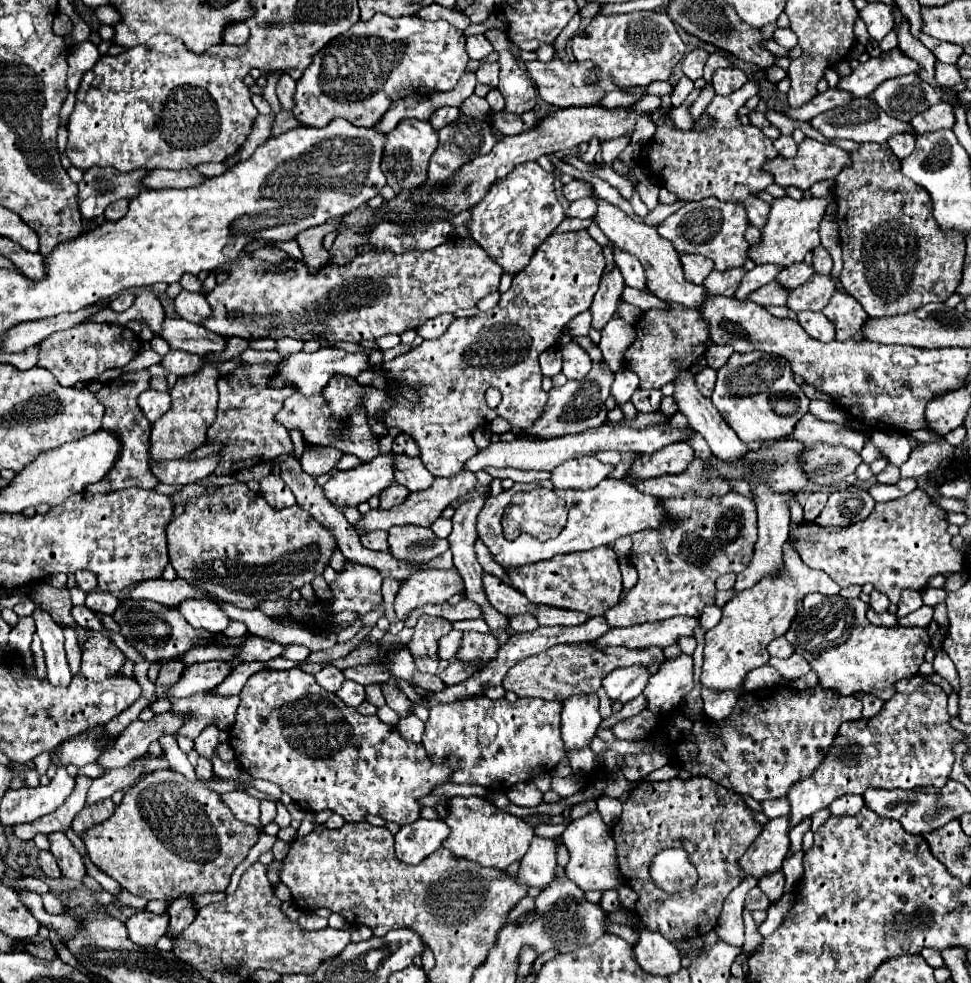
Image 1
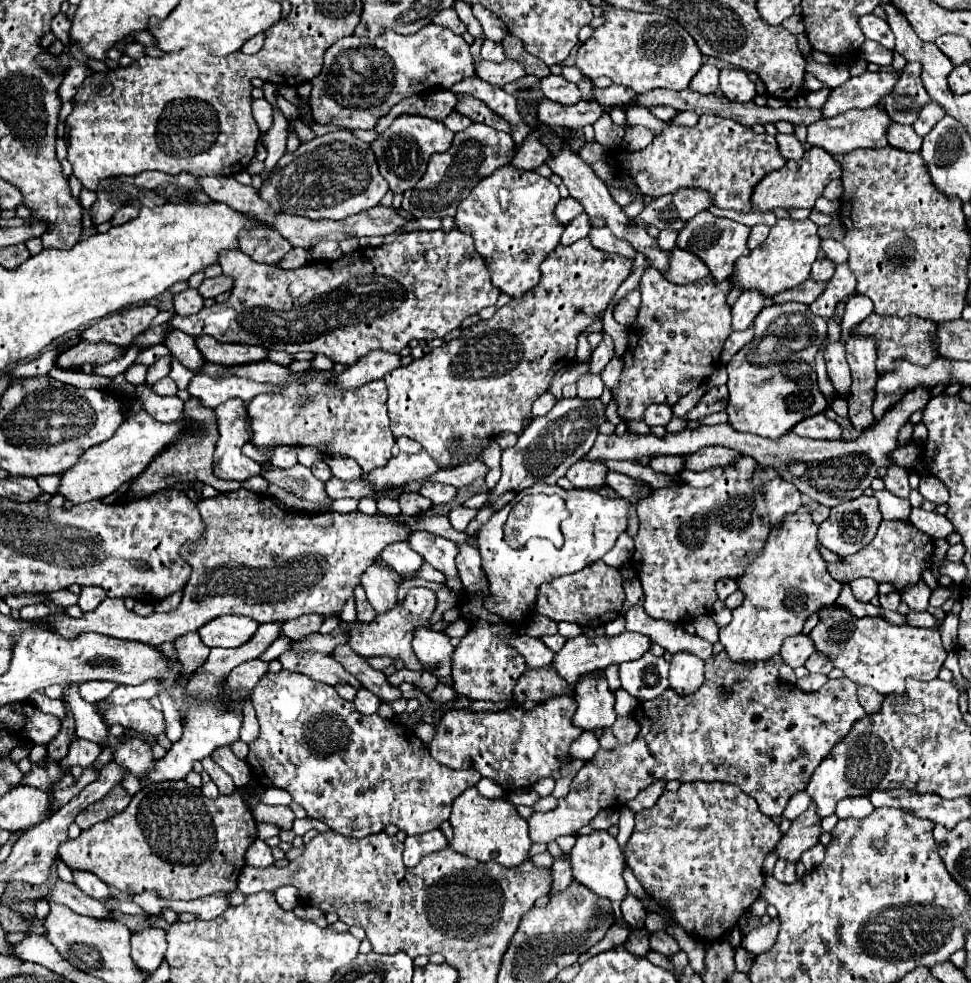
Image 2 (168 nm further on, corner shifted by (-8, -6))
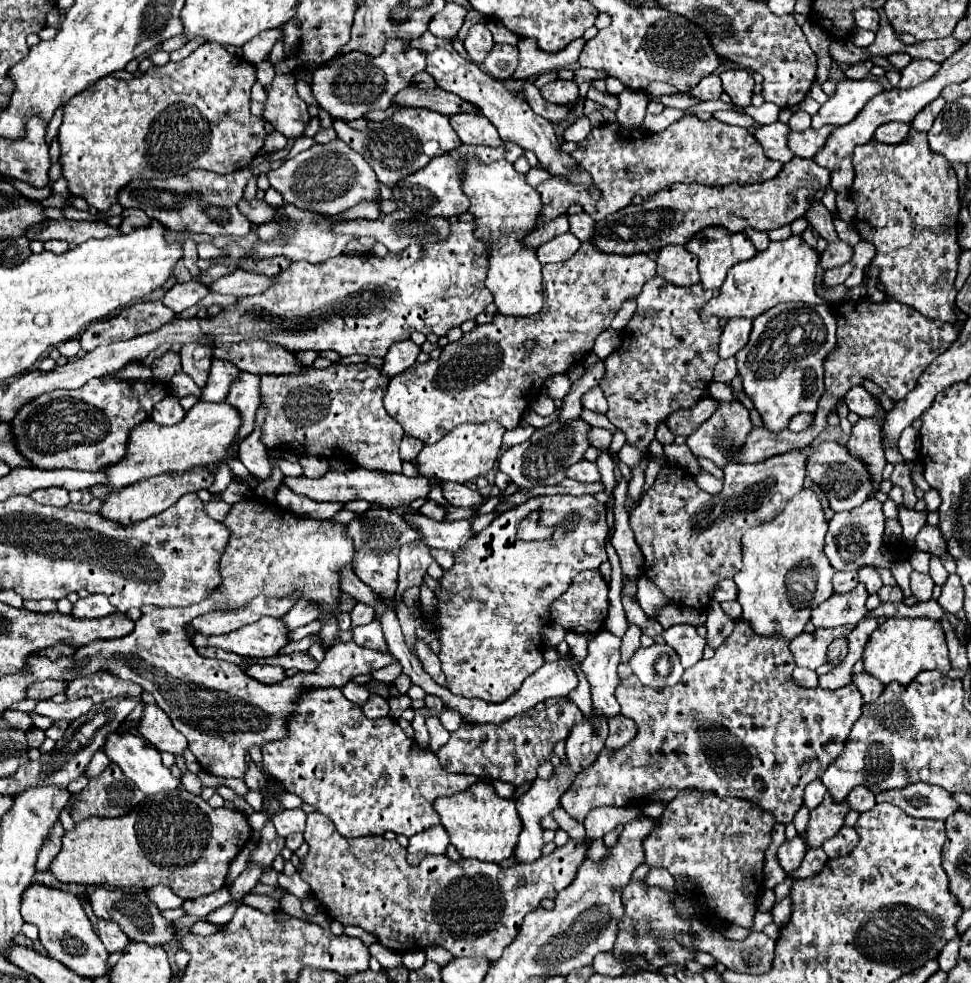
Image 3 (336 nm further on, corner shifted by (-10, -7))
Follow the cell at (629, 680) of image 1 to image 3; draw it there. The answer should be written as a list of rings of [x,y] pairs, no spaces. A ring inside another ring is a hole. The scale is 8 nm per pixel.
[[[666,643],[640,647],[628,665],[642,685],[658,691],[668,685],[676,685],[684,673],[680,657],[676,657],[676,651]]]

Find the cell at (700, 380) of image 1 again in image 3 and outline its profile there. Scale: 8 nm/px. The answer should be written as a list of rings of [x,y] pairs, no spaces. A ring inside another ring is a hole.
[[[706,397],[706,399],[700,399],[690,409],[678,409],[666,419],[666,423],[676,435],[690,435],[700,427],[702,421],[712,417],[716,409],[718,409],[718,401],[714,397]]]

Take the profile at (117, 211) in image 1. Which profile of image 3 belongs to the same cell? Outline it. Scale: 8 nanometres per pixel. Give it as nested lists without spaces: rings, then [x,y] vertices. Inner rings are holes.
[[[124,209],[120,231],[130,233],[132,229],[138,229],[140,225],[148,225],[148,221],[150,221],[150,217],[142,209]]]

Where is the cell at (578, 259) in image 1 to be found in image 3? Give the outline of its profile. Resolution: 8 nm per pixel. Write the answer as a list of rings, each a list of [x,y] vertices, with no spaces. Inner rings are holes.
[[[582,243],[568,261],[544,265],[542,275],[544,307],[540,313],[532,317],[506,317],[496,313],[490,323],[476,325],[470,333],[464,333],[460,341],[448,343],[438,359],[416,363],[404,373],[390,379],[384,395],[384,407],[402,425],[406,435],[420,439],[424,445],[430,445],[440,441],[460,423],[498,421],[506,429],[518,427],[532,399],[540,395],[544,381],[552,375],[566,373],[572,365],[580,363],[592,351],[594,339],[610,325],[620,305],[626,299],[638,297],[644,283],[656,275],[656,261],[646,253],[600,253],[598,247]],[[526,341],[534,341],[534,347],[528,349]]]

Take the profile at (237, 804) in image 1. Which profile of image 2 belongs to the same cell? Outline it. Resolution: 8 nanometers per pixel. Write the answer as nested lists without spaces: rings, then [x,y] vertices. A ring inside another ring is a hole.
[[[256,804],[256,808],[252,810],[252,816],[256,822],[276,824],[280,830],[292,830],[292,822],[294,822],[294,812],[290,806]]]

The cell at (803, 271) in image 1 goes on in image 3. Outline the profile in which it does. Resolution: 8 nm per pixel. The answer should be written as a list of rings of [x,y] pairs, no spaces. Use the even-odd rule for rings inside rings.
[[[844,241],[830,243],[826,251],[820,255],[820,267],[822,269],[834,269],[844,263],[848,263],[848,257],[852,257],[852,247],[846,245]]]

